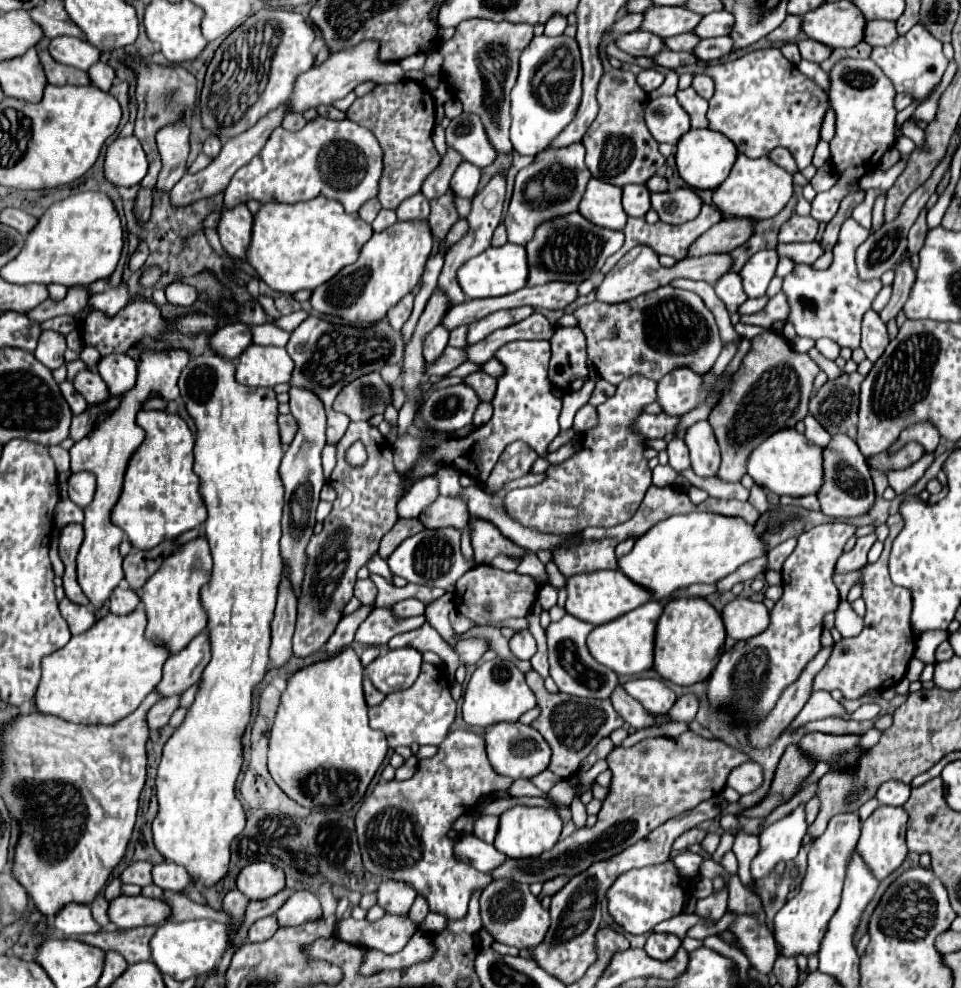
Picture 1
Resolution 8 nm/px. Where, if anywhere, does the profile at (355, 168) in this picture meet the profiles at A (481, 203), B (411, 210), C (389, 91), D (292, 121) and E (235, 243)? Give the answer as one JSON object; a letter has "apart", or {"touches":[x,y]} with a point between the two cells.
{"A":"apart","B":"apart","C":{"touches":[379,146]},"D":{"touches":[293,131]},"E":{"touches":[235,206]}}

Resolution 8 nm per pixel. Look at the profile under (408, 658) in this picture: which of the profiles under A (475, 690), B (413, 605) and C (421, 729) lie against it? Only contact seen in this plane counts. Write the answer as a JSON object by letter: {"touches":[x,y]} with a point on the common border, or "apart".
{"A":"apart","B":"apart","C":{"touches":[408,686]}}

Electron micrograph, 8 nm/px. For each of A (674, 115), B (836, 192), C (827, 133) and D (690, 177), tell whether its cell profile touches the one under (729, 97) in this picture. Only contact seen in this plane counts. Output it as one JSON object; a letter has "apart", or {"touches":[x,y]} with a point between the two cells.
{"A":"apart","B":{"touches":[828,99]},"C":{"touches":[821,124]},"D":{"touches":[725,136]}}

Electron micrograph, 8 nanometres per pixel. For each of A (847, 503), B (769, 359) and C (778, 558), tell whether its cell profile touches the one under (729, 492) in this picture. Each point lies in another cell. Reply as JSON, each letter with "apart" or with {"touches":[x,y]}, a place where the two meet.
{"A":"apart","B":{"touches":[727,481]},"C":"apart"}

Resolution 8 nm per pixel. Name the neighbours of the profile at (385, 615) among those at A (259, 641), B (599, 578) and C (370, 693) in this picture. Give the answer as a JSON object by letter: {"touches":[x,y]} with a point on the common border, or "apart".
{"A":"apart","B":"apart","C":"apart"}

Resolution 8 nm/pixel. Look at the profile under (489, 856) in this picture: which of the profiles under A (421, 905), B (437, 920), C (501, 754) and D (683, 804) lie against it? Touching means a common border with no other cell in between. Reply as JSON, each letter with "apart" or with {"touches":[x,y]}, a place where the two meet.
{"A":"apart","B":"apart","C":"apart","D":{"touches":[497,866]}}

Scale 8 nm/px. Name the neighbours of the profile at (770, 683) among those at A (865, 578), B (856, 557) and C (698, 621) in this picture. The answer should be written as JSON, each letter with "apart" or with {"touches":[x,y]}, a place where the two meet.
{"A":{"touches":[836,587]},"B":{"touches":[836,562]},"C":{"touches":[715,666]}}

